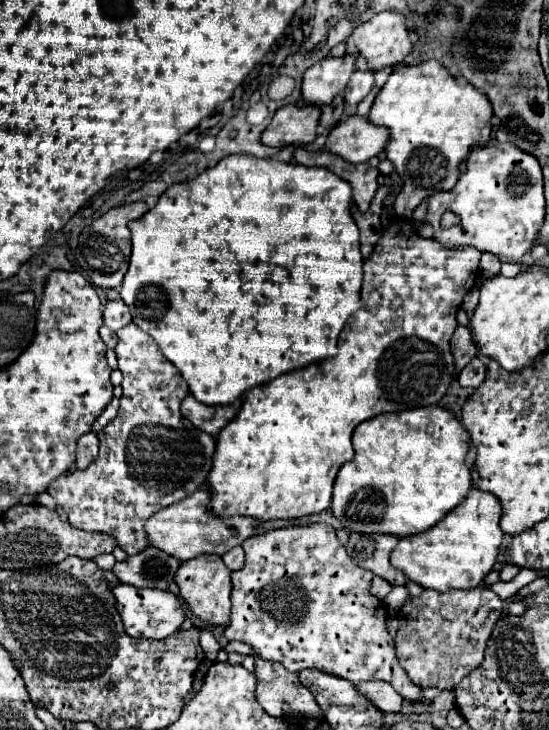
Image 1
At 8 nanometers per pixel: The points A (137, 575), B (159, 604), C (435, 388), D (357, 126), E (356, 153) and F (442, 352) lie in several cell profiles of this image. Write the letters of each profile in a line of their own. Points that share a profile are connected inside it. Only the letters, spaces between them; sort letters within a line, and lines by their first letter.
A
B
C F
D E

